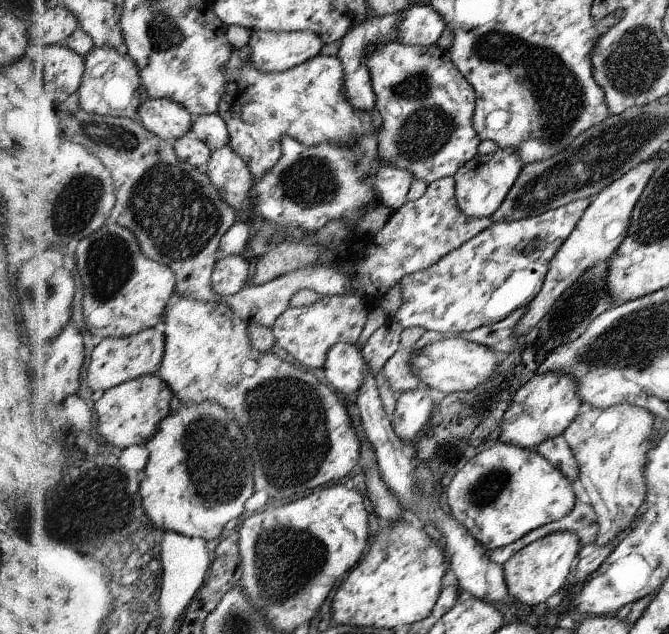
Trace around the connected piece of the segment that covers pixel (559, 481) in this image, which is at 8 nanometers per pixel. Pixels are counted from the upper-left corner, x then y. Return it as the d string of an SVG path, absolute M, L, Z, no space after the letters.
M498 441L492 448L473 456L459 470L446 489L452 516L489 552L516 542L529 532L570 514L576 504L574 481L564 476L550 460L532 449Z

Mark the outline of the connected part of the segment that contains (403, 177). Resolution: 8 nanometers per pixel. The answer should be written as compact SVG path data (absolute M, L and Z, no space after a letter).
M379 158L378 162L381 167L377 171L373 187L377 189L377 194L380 196L380 204L397 210L405 203L414 176L405 168L399 169L383 159Z

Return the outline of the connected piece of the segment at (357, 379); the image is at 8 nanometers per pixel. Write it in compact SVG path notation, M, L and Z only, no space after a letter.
M348 343L330 348L323 370L334 390L340 390L346 394L346 398L354 398L361 390L361 384L372 376L360 349Z

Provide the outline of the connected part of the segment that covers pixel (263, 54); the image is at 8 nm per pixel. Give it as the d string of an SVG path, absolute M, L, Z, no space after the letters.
M265 31L253 33L250 44L253 63L264 72L282 72L320 54L324 41L310 31Z

